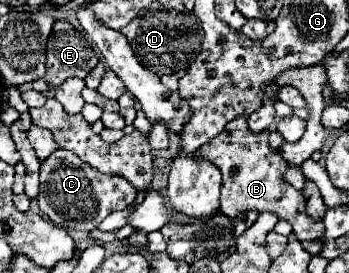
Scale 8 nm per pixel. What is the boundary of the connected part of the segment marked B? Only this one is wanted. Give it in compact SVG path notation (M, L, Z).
M237 117L229 123L229 131L221 131L213 141L205 143L197 149L197 155L215 163L222 173L222 186L220 196L220 211L227 217L239 217L247 211L269 211L275 213L279 219L291 223L293 233L303 243L303 249L311 255L321 253L321 229L323 223L313 221L305 213L305 197L301 191L293 189L283 181L283 173L287 171L287 163L281 159L277 151L269 147L269 131L251 133L247 129L247 117Z

